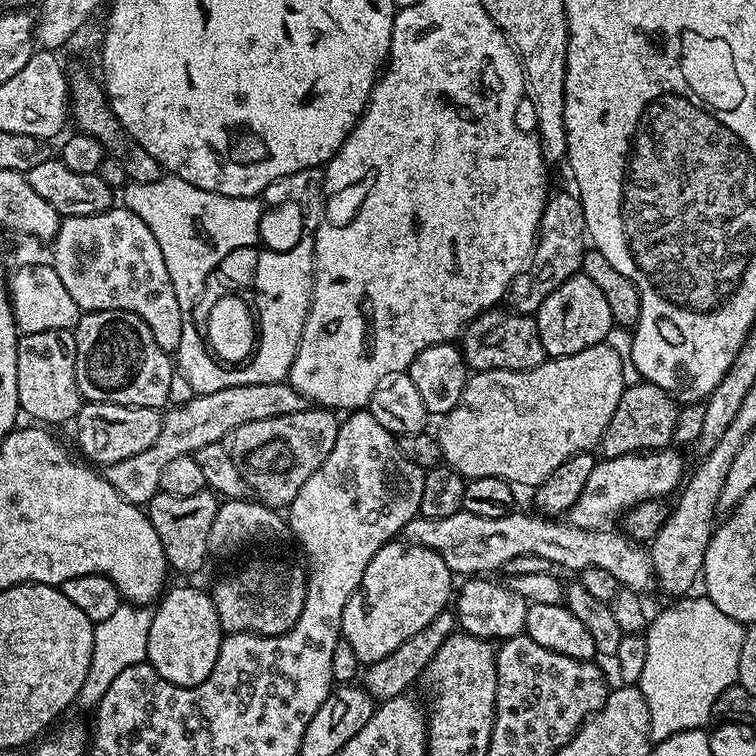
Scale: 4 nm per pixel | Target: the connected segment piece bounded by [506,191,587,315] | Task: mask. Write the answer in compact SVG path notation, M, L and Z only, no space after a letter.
M553 191L549 195L527 272L516 275L508 288L507 307L520 315L533 315L558 286L583 269L587 226L579 195L569 192Z

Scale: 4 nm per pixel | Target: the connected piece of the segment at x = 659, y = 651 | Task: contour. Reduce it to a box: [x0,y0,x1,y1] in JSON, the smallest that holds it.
[638,595,745,741]

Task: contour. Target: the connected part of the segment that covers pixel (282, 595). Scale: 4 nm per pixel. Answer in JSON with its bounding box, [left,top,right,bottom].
[210,560,308,636]

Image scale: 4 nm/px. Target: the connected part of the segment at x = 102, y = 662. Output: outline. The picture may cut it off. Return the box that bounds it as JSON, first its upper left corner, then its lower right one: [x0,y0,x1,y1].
[76,602,153,709]

